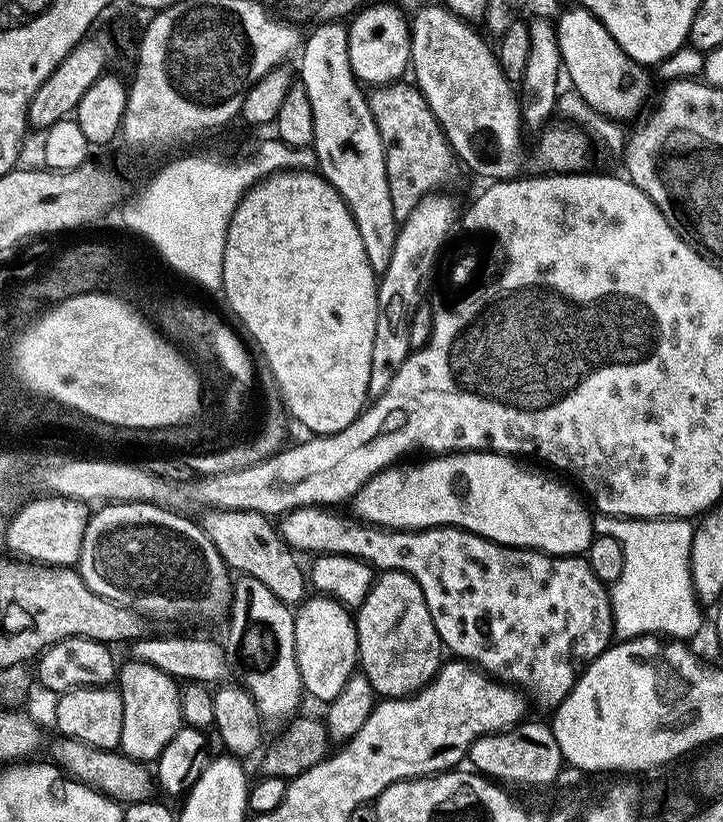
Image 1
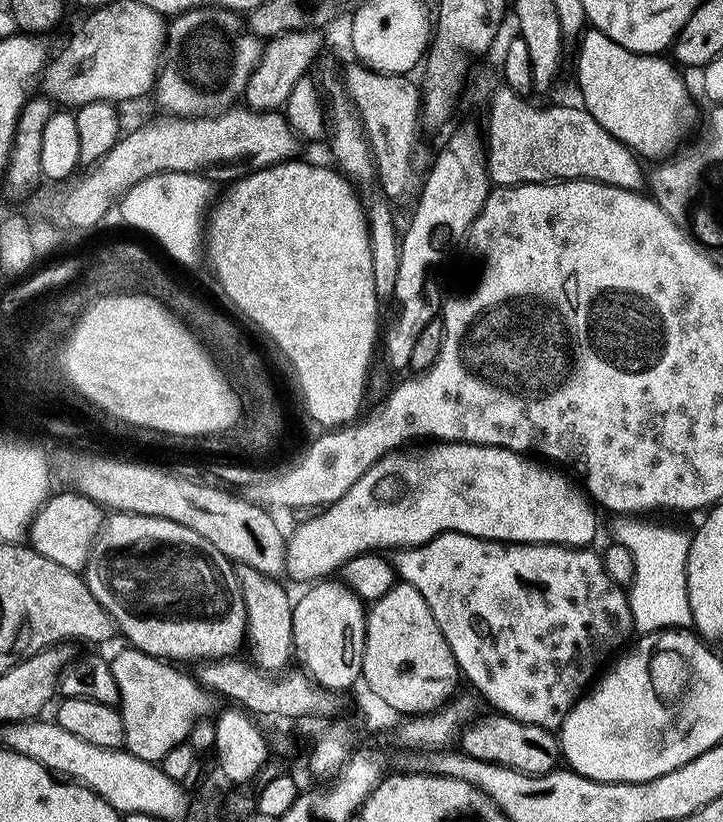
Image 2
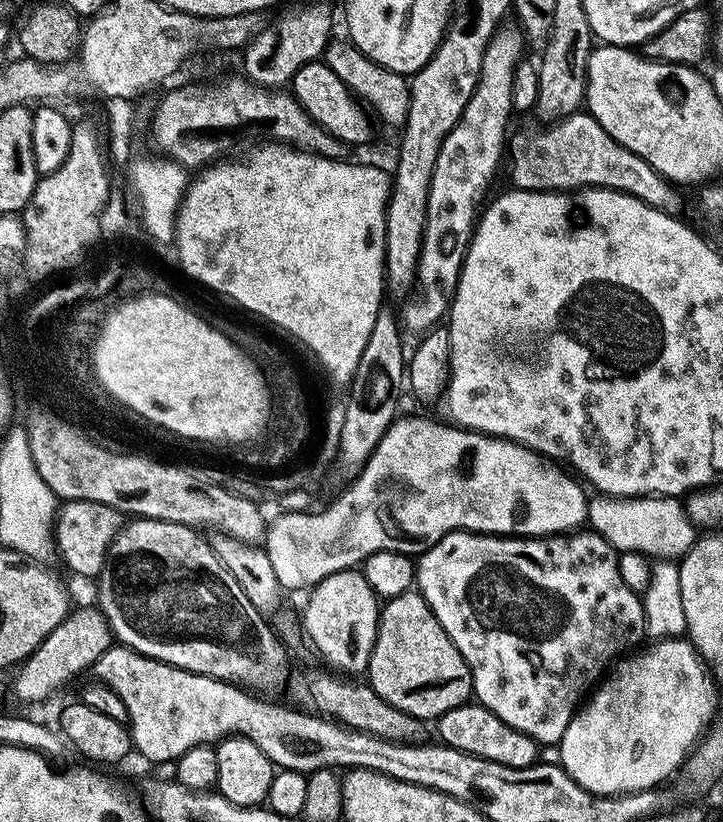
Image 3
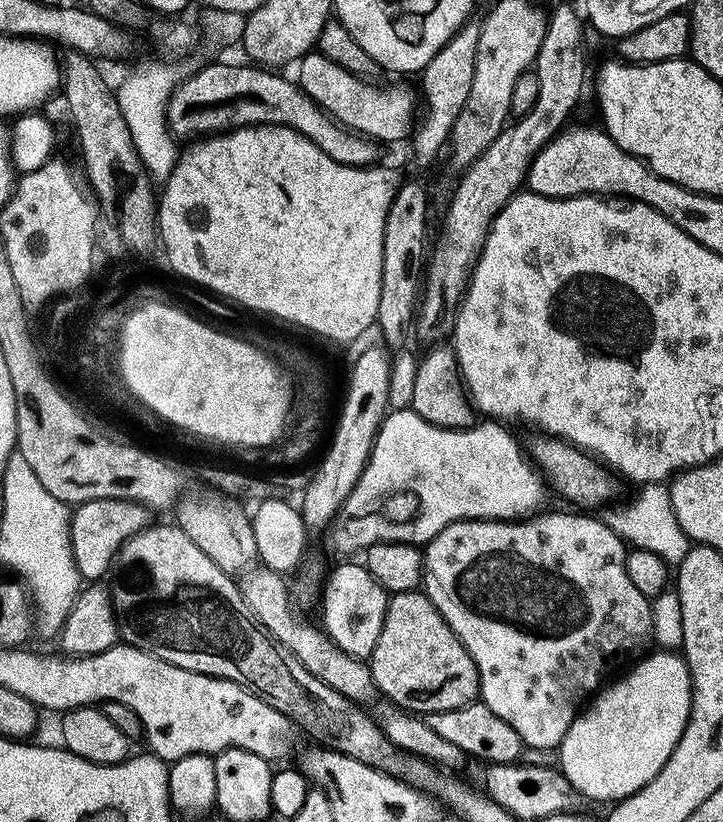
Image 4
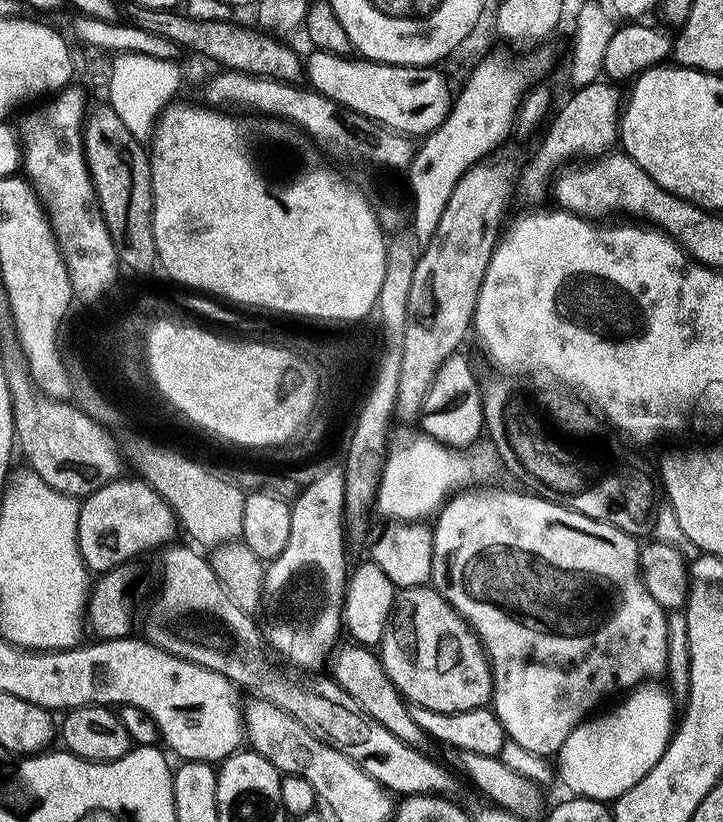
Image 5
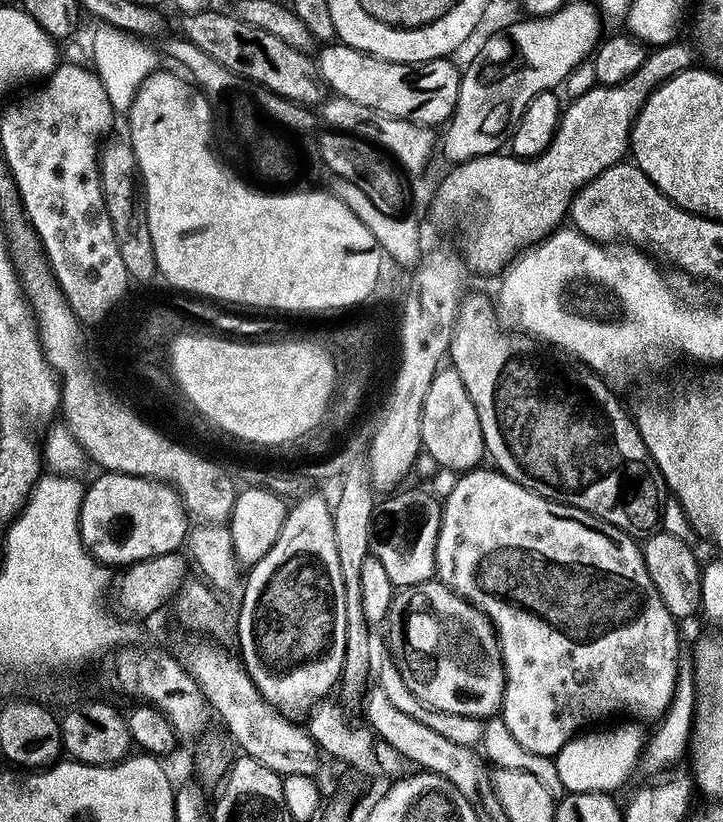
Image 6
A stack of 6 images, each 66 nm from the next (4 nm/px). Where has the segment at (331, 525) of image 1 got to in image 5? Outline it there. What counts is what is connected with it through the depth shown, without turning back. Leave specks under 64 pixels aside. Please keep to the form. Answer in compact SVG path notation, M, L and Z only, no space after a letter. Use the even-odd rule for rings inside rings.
M480 486L475 490L461 490L445 503L435 517L436 524L434 523L432 528L430 584L444 595L448 605L474 629L488 654L488 664L492 668L490 704L496 717L502 722L505 737L534 754L552 758L559 753L562 742L566 742L572 731L601 707L599 704L607 696L620 691L623 693L653 678L660 678L656 676L665 675L668 612L662 606L658 606L650 590L646 590L646 584L640 577L640 549L633 537L606 522L586 518L586 514L578 514L578 510L570 510L566 506L554 503L553 500L544 500L541 496L529 494L524 490L519 491L495 492L492 486Z

